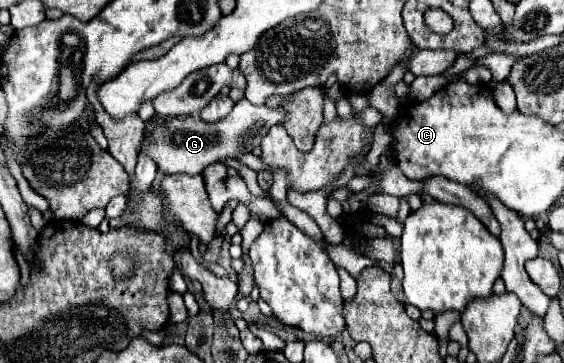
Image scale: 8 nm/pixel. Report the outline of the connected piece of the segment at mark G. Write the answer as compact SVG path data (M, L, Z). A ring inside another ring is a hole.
M241 98L239 102L235 102L233 110L225 118L221 118L221 122L207 124L201 122L201 118L185 116L185 118L171 118L153 130L147 130L141 152L149 156L157 164L157 168L165 174L183 172L195 176L203 174L203 170L213 162L225 158L239 158L241 154L251 152L255 146L261 144L269 128L281 124L283 118L285 118L283 108L267 108L265 104L255 106L249 100Z

